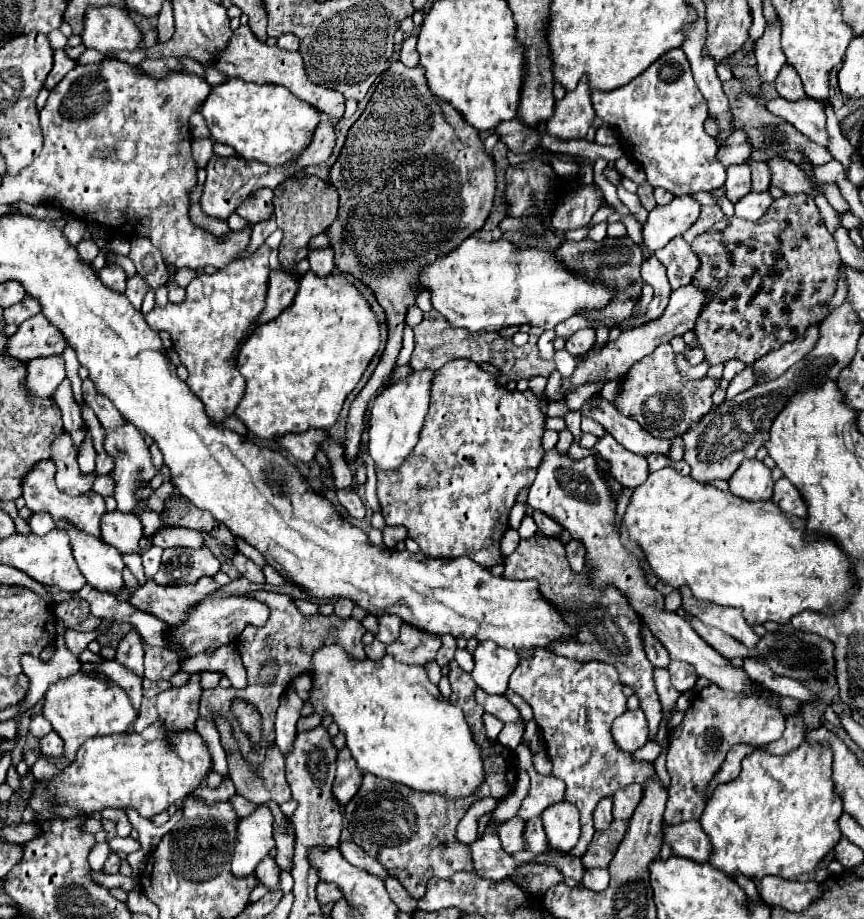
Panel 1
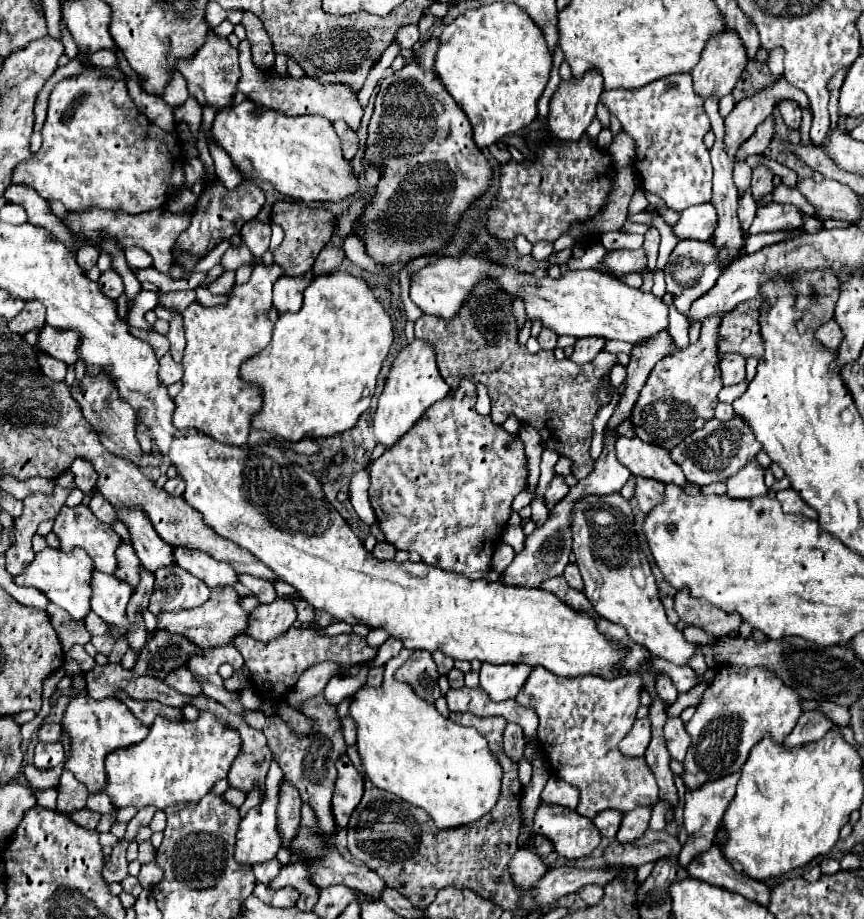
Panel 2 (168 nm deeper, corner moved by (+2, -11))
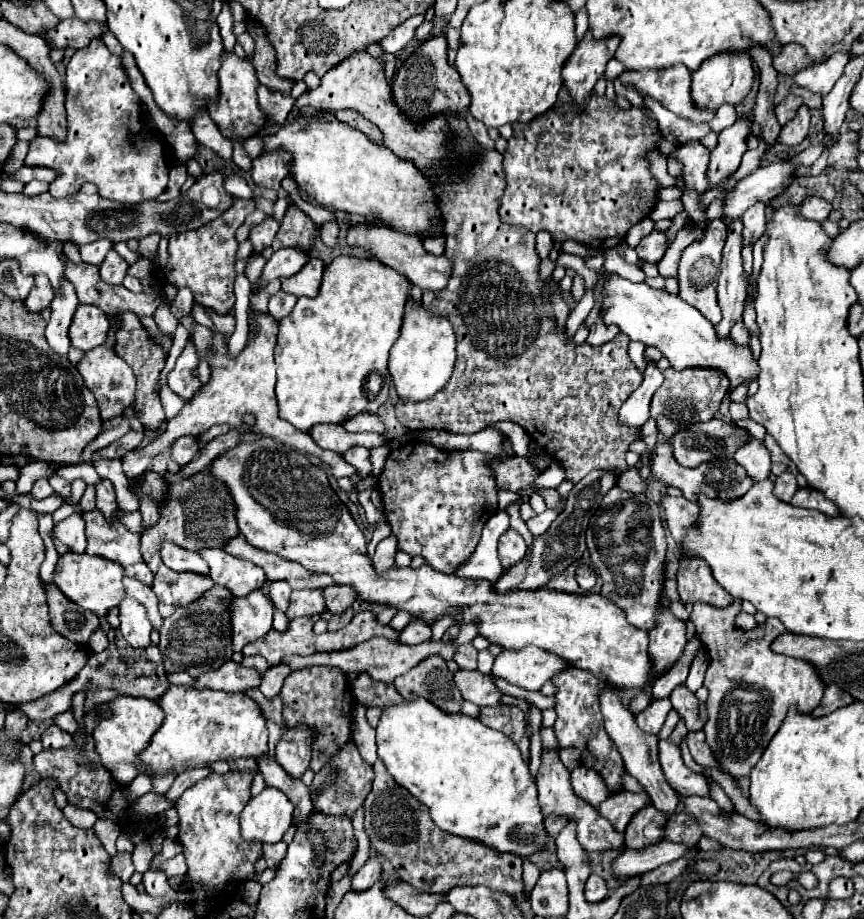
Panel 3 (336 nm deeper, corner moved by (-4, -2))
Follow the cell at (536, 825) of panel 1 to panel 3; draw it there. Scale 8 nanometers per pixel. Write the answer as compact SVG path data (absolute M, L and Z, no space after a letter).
M548 816L548 818L544 820L544 828L546 828L546 832L548 832L552 838L556 838L566 824L568 824L568 820L562 818L562 816Z

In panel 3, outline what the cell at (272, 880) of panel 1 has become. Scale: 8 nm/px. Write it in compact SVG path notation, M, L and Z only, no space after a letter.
M278 842L278 844L264 844L264 860L268 864L268 868L278 868L280 860L286 854L286 842Z

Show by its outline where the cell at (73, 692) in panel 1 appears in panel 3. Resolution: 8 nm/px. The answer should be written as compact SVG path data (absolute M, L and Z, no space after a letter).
M118 696L106 702L106 706L108 706L108 716L106 718L98 716L98 726L90 736L96 744L96 752L100 754L102 766L112 772L118 784L128 784L140 772L140 768L134 766L138 760L138 752L142 752L148 746L152 734L160 728L164 712L158 706L158 702L146 698L132 698L132 696Z

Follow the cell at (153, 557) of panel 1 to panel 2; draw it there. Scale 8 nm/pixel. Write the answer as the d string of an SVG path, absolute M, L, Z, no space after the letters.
M94 571L92 609L108 625L118 627L120 639L126 639L126 633L130 629L130 623L126 617L126 605L130 601L130 595L132 595L132 589L128 589L128 585L124 585L124 581L116 581L114 575Z

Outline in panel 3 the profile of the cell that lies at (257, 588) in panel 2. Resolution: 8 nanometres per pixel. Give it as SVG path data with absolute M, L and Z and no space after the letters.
M282 580L268 582L268 590L270 590L270 598L276 604L276 608L282 610L282 612L286 612L288 598L290 598L290 592L292 592L292 588L288 586L288 582L282 582Z

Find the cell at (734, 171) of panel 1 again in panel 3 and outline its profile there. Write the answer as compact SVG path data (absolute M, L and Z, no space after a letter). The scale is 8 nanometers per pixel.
M760 202L760 204L750 206L750 208L744 212L742 220L744 220L744 244L756 242L756 240L762 236L764 228L766 228L766 220L764 220L764 204Z

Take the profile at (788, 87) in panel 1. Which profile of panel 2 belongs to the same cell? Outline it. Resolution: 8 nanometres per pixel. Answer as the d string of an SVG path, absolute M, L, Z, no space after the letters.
M786 99L786 101L782 101L782 103L778 105L778 109L780 109L780 115L782 115L786 127L788 127L788 129L798 129L798 125L800 125L800 115L802 115L800 107L798 107L794 101L788 101L788 99Z

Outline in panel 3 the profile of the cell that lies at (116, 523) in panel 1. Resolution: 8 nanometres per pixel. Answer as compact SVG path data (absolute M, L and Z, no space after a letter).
M124 576L122 582L124 582L124 590L126 590L132 598L136 598L140 604L146 606L148 618L150 618L152 626L154 626L154 628L160 628L160 626L162 626L162 616L158 614L158 600L156 600L152 588L146 586L146 584L142 584L140 580L134 580L134 578L128 578L128 576Z

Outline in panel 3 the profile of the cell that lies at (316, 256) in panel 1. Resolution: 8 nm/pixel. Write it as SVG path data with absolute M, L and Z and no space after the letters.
M326 222L320 226L320 238L328 248L338 246L338 234L340 234L340 228L336 222Z

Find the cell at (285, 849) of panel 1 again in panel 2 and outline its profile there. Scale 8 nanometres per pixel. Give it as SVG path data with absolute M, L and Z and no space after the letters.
M280 781L280 803L278 803L278 827L282 833L282 845L292 847L292 839L300 827L300 793L288 781Z

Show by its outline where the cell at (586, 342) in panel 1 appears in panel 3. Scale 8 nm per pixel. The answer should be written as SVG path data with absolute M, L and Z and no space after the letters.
M596 322L592 328L590 328L590 334L588 334L588 338L586 338L586 344L590 344L590 346L602 346L602 344L606 344L608 340L612 340L614 336L618 334L618 328L614 328L614 326L604 326L602 322Z

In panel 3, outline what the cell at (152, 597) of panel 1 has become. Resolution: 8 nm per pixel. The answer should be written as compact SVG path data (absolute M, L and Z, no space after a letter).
M260 590L244 598L230 598L228 612L234 652L242 652L248 642L262 638L272 628L272 604Z

